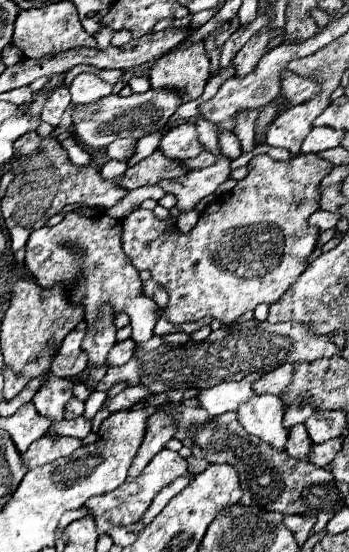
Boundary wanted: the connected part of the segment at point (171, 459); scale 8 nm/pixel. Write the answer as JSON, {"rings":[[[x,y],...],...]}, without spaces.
{"rings":[[[160,451],[148,465],[146,469],[130,483],[124,483],[122,487],[118,487],[118,491],[110,491],[108,495],[100,495],[100,497],[94,497],[90,499],[84,507],[90,511],[90,515],[94,517],[96,521],[96,529],[98,529],[98,535],[108,535],[112,531],[112,525],[114,527],[122,527],[122,525],[130,525],[130,523],[136,523],[144,513],[146,509],[150,507],[154,495],[170,485],[176,477],[184,475],[188,469],[188,463],[184,457],[180,457],[176,451]]]}

